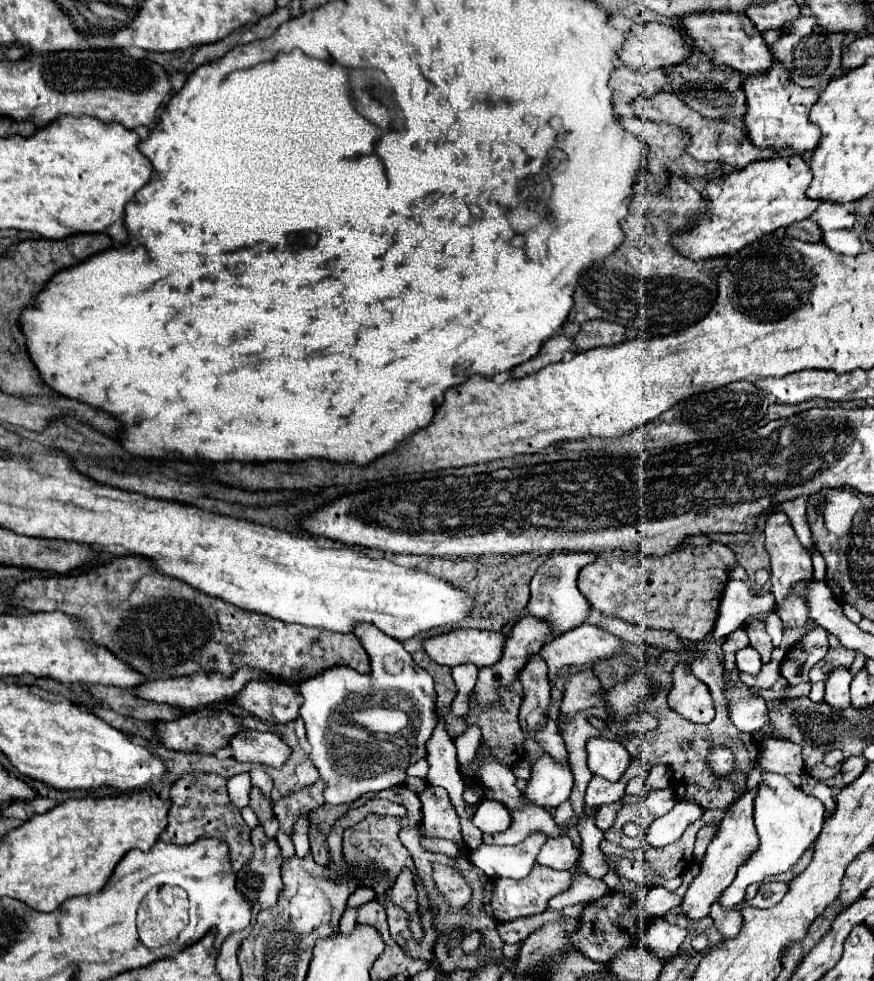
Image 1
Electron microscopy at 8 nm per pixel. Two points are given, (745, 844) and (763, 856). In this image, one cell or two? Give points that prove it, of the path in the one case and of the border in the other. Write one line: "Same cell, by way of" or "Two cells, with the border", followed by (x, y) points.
Two cells, with the border (749, 856), (753, 854), (753, 852), (755, 852), (755, 850), (759, 847), (760, 844), (760, 838), (754, 823), (754, 801), (756, 798), (757, 788)

